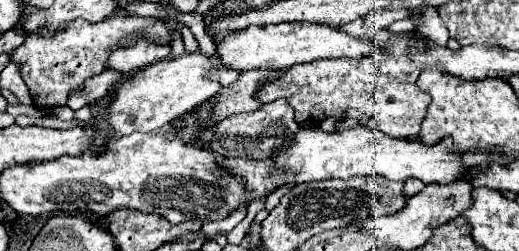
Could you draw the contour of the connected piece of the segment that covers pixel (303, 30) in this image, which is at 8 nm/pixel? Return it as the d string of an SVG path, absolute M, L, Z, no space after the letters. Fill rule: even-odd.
M287 22L287 24L271 24L271 26L247 26L247 30L235 30L225 34L223 38L213 40L217 44L217 54L223 66L245 72L245 70L285 70L295 64L323 60L323 58L361 58L369 54L373 48L371 44L357 40L333 26L323 24L309 24L309 22Z

